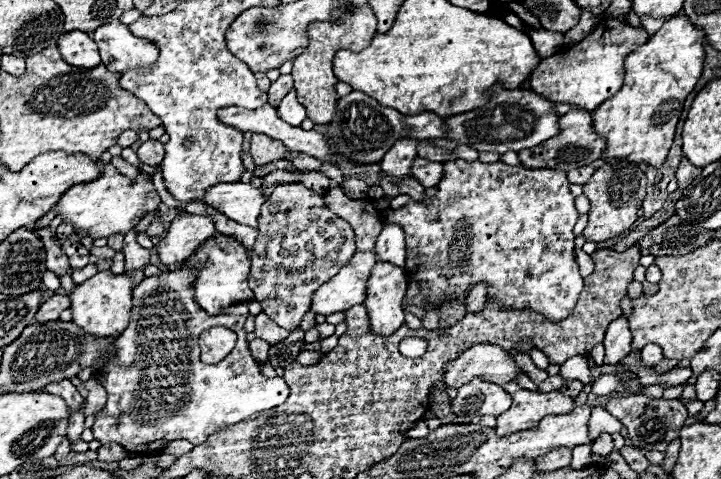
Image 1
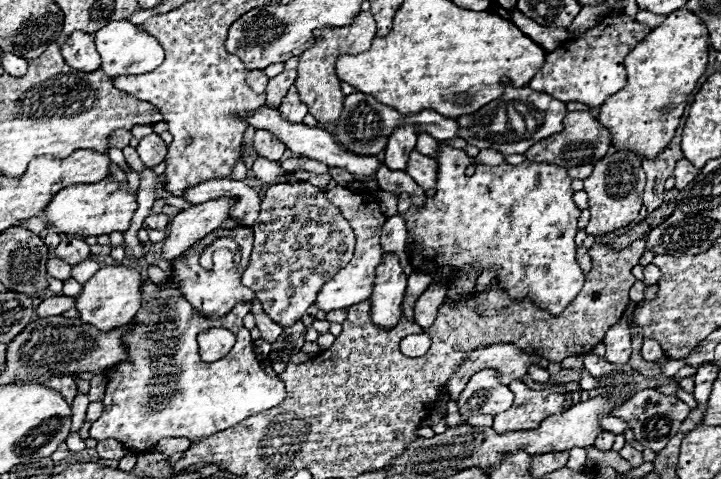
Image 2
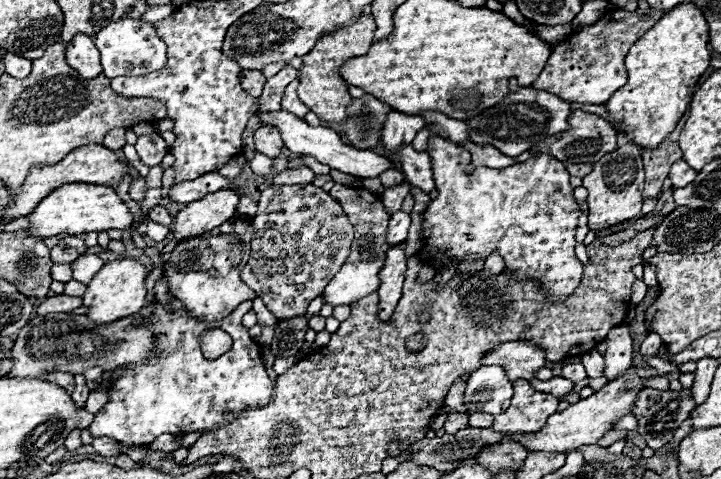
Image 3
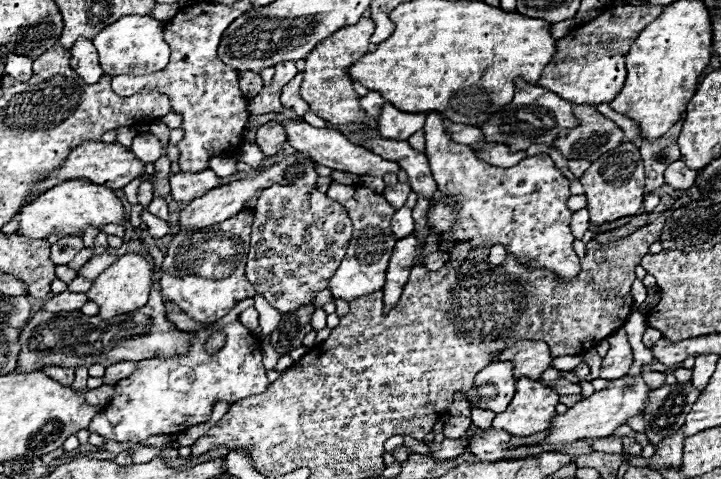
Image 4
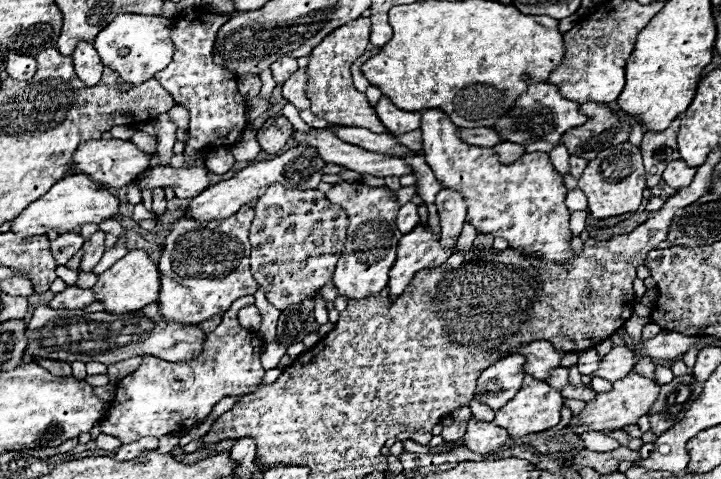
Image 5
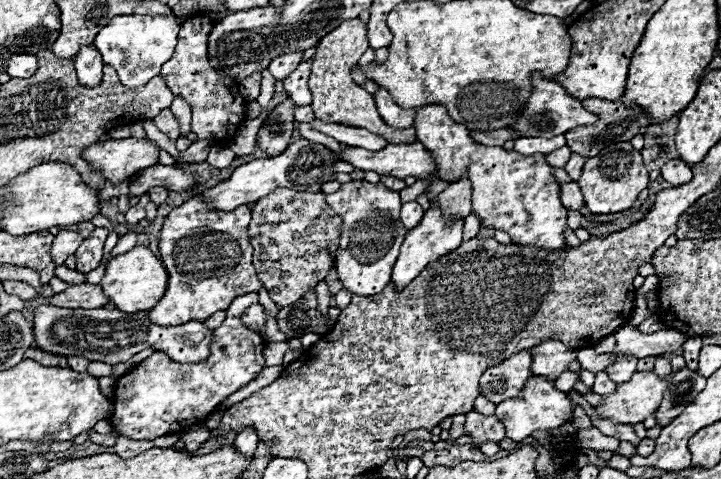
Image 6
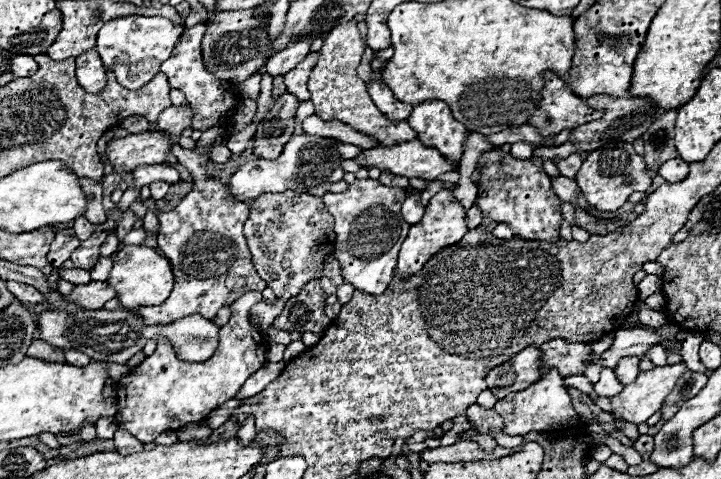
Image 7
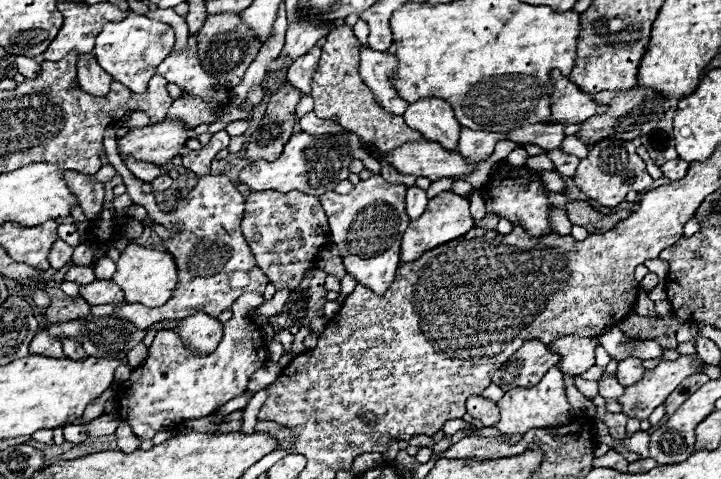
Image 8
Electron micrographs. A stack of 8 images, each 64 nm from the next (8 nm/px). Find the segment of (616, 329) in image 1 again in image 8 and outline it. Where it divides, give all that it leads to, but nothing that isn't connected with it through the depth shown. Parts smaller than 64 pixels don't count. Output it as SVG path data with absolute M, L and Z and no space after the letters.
M626 358L622 362L618 362L618 382L622 386L632 386L632 382L638 382L644 376L644 366L640 358Z

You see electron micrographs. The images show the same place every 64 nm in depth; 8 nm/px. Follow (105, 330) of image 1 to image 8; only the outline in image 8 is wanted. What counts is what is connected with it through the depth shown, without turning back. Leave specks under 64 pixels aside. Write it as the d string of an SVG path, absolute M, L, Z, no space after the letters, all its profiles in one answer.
M128 244L126 250L122 252L120 260L116 262L116 274L112 276L112 282L116 282L128 304L140 302L144 306L162 306L166 304L178 284L178 268L176 268L176 260L168 254L168 252L160 252L160 250L152 250L140 244Z

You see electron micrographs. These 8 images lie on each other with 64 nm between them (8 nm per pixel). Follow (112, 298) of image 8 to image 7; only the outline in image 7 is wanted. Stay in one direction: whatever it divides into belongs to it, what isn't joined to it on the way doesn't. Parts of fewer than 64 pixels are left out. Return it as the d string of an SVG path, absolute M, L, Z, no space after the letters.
M90 282L90 284L82 284L76 286L72 290L72 294L64 296L68 302L76 302L80 306L84 306L86 310L98 310L102 308L108 300L116 298L116 290L110 288L106 282Z

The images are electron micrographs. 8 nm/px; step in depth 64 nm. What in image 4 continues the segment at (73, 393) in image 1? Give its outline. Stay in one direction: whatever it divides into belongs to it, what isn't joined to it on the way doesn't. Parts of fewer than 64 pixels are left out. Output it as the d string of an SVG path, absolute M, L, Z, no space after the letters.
M44 366L44 372L54 378L60 384L72 384L74 382L74 370L72 368L60 368L60 366Z

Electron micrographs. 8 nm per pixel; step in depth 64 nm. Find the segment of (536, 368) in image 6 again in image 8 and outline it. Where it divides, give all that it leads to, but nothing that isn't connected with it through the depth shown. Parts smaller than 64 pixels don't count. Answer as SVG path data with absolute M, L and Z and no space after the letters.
M564 336L548 344L550 350L558 352L562 360L558 362L560 370L572 376L586 372L594 366L594 350L598 346L598 338L584 338L584 336Z

